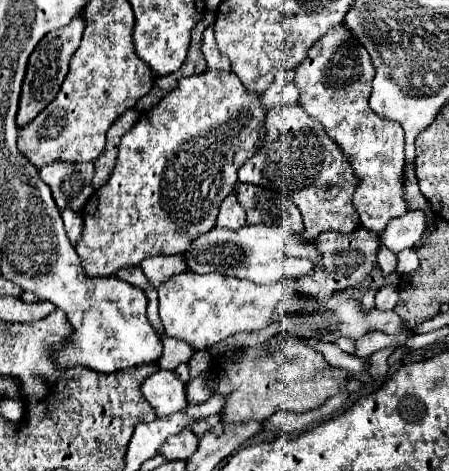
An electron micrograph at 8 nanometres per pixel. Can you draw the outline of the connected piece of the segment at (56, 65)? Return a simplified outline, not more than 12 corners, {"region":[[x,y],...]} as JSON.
{"region":[[85,20],[49,32],[29,58],[17,126],[59,92]]}

